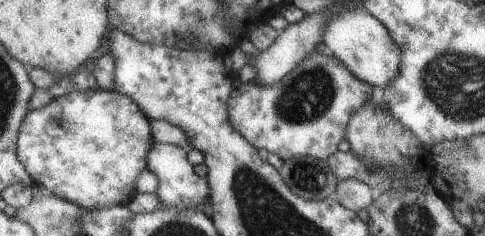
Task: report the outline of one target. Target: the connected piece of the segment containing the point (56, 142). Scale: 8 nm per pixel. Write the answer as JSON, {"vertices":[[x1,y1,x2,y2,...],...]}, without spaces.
{"vertices":[[73,90,53,98,41,108,29,111,22,121,16,141,18,160,33,184,48,189,53,196,70,201,85,210,127,206,135,197,136,179,146,168,147,154,154,139,148,117,126,95,111,91]]}

